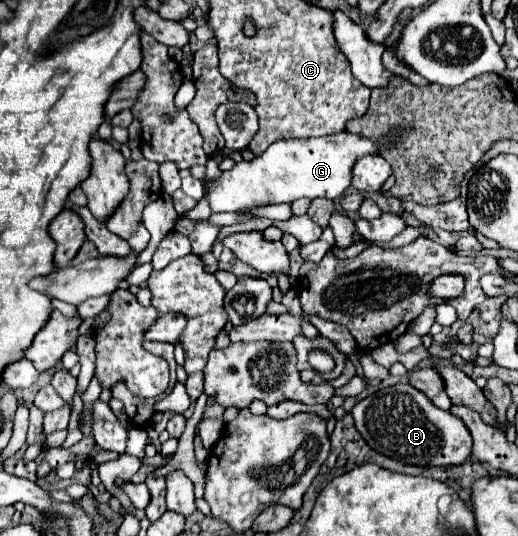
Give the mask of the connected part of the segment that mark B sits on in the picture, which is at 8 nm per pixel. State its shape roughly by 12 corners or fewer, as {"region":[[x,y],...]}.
{"region":[[410,384],[350,414],[372,450],[404,464],[470,458],[466,424]]}

